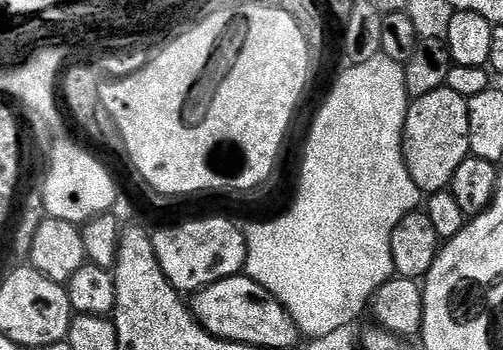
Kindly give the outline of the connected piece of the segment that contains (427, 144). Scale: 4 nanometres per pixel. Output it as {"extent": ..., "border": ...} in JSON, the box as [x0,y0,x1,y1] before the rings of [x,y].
{"extent":[405,86,471,193],"border":[[[443,86],[410,102],[405,118],[405,163],[422,193],[441,191],[450,186],[457,170],[471,155],[469,100]]]}

